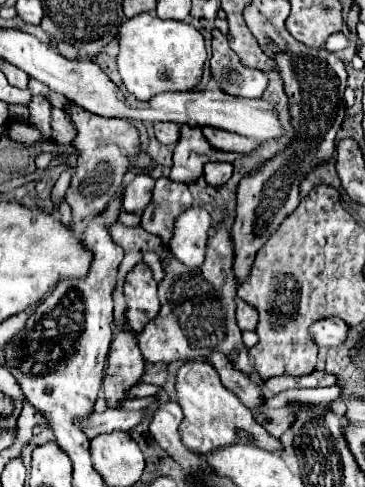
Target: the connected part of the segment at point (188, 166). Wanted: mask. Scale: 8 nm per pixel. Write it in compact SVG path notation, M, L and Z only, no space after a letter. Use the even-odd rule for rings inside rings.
M181 126L181 138L177 142L175 154L173 154L173 168L169 178L175 182L195 182L203 174L203 166L207 162L225 160L235 162L241 158L241 154L235 152L223 152L217 150L207 142L199 126Z

